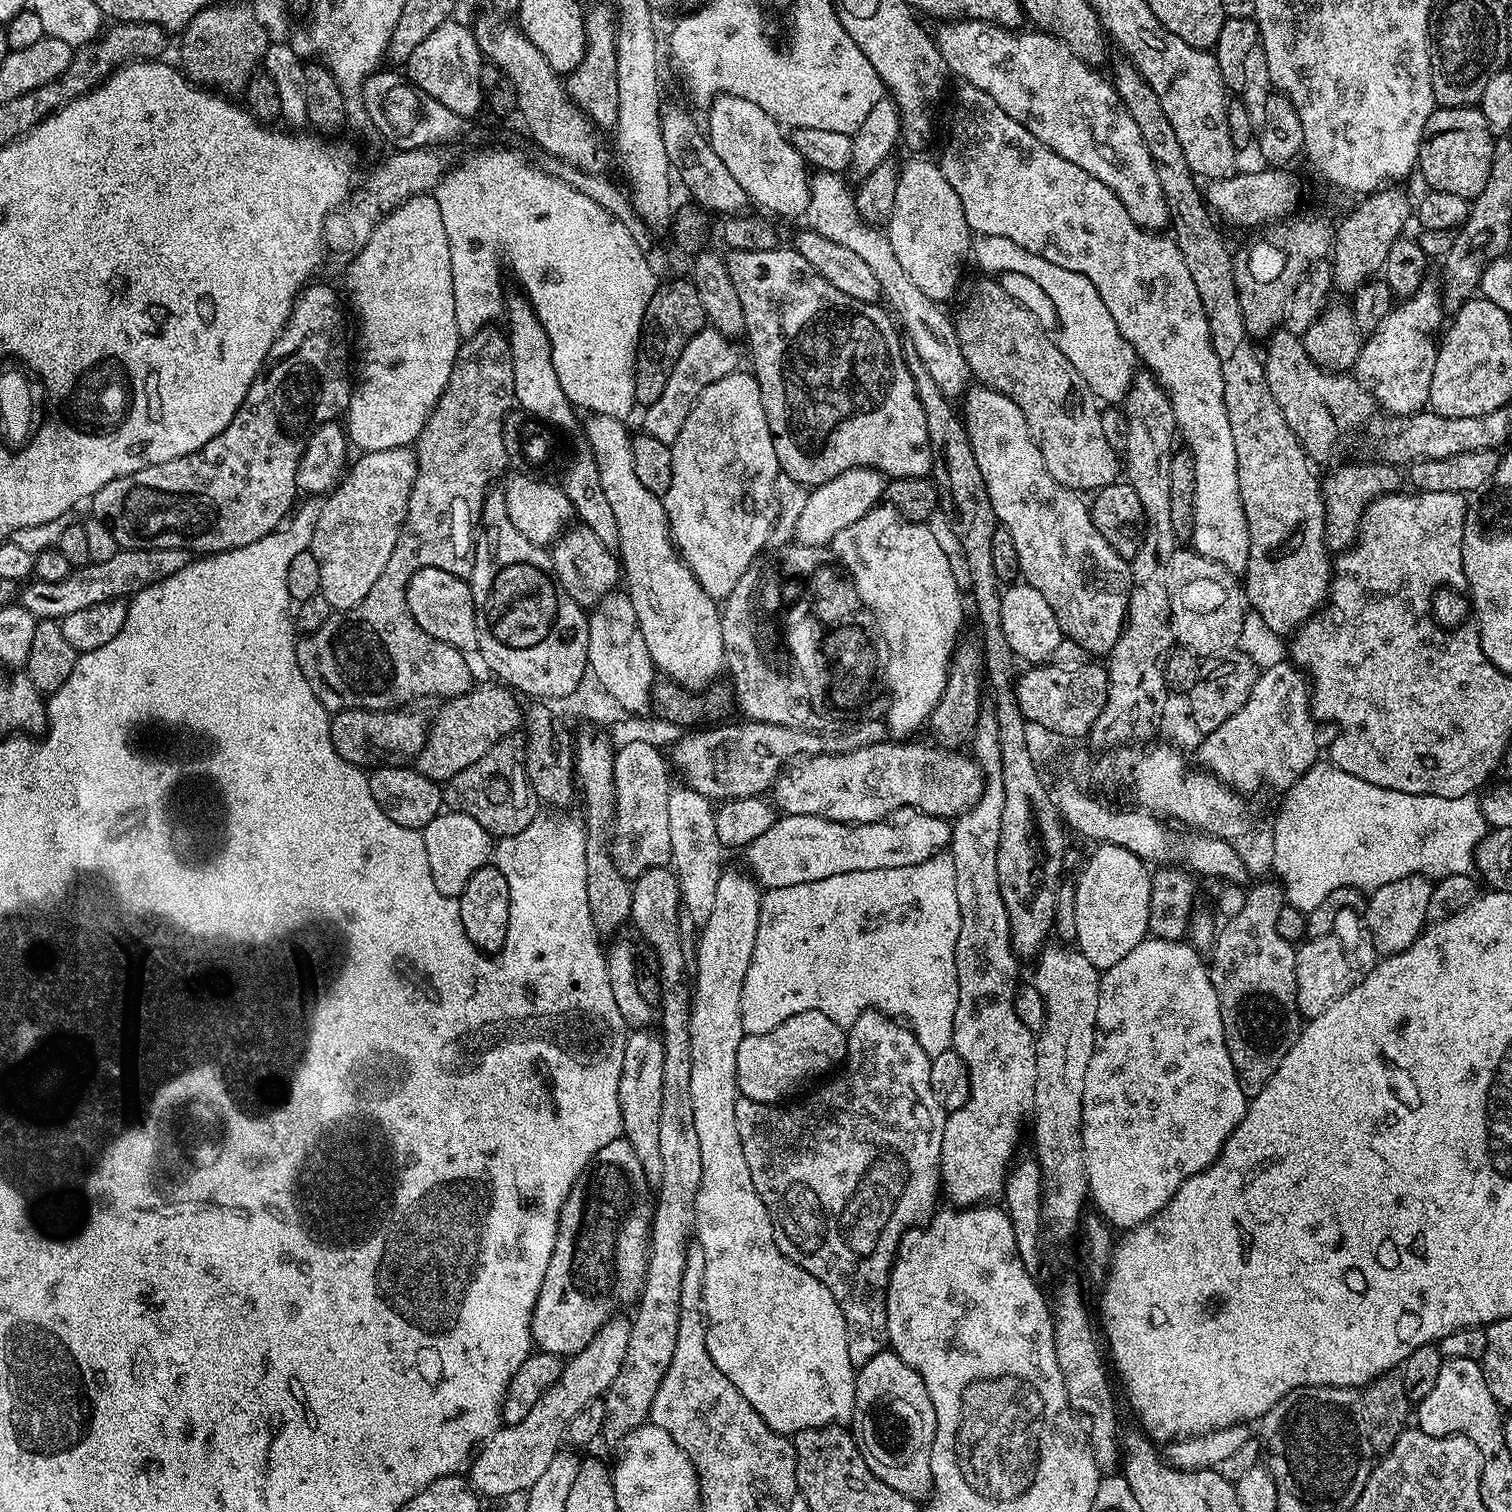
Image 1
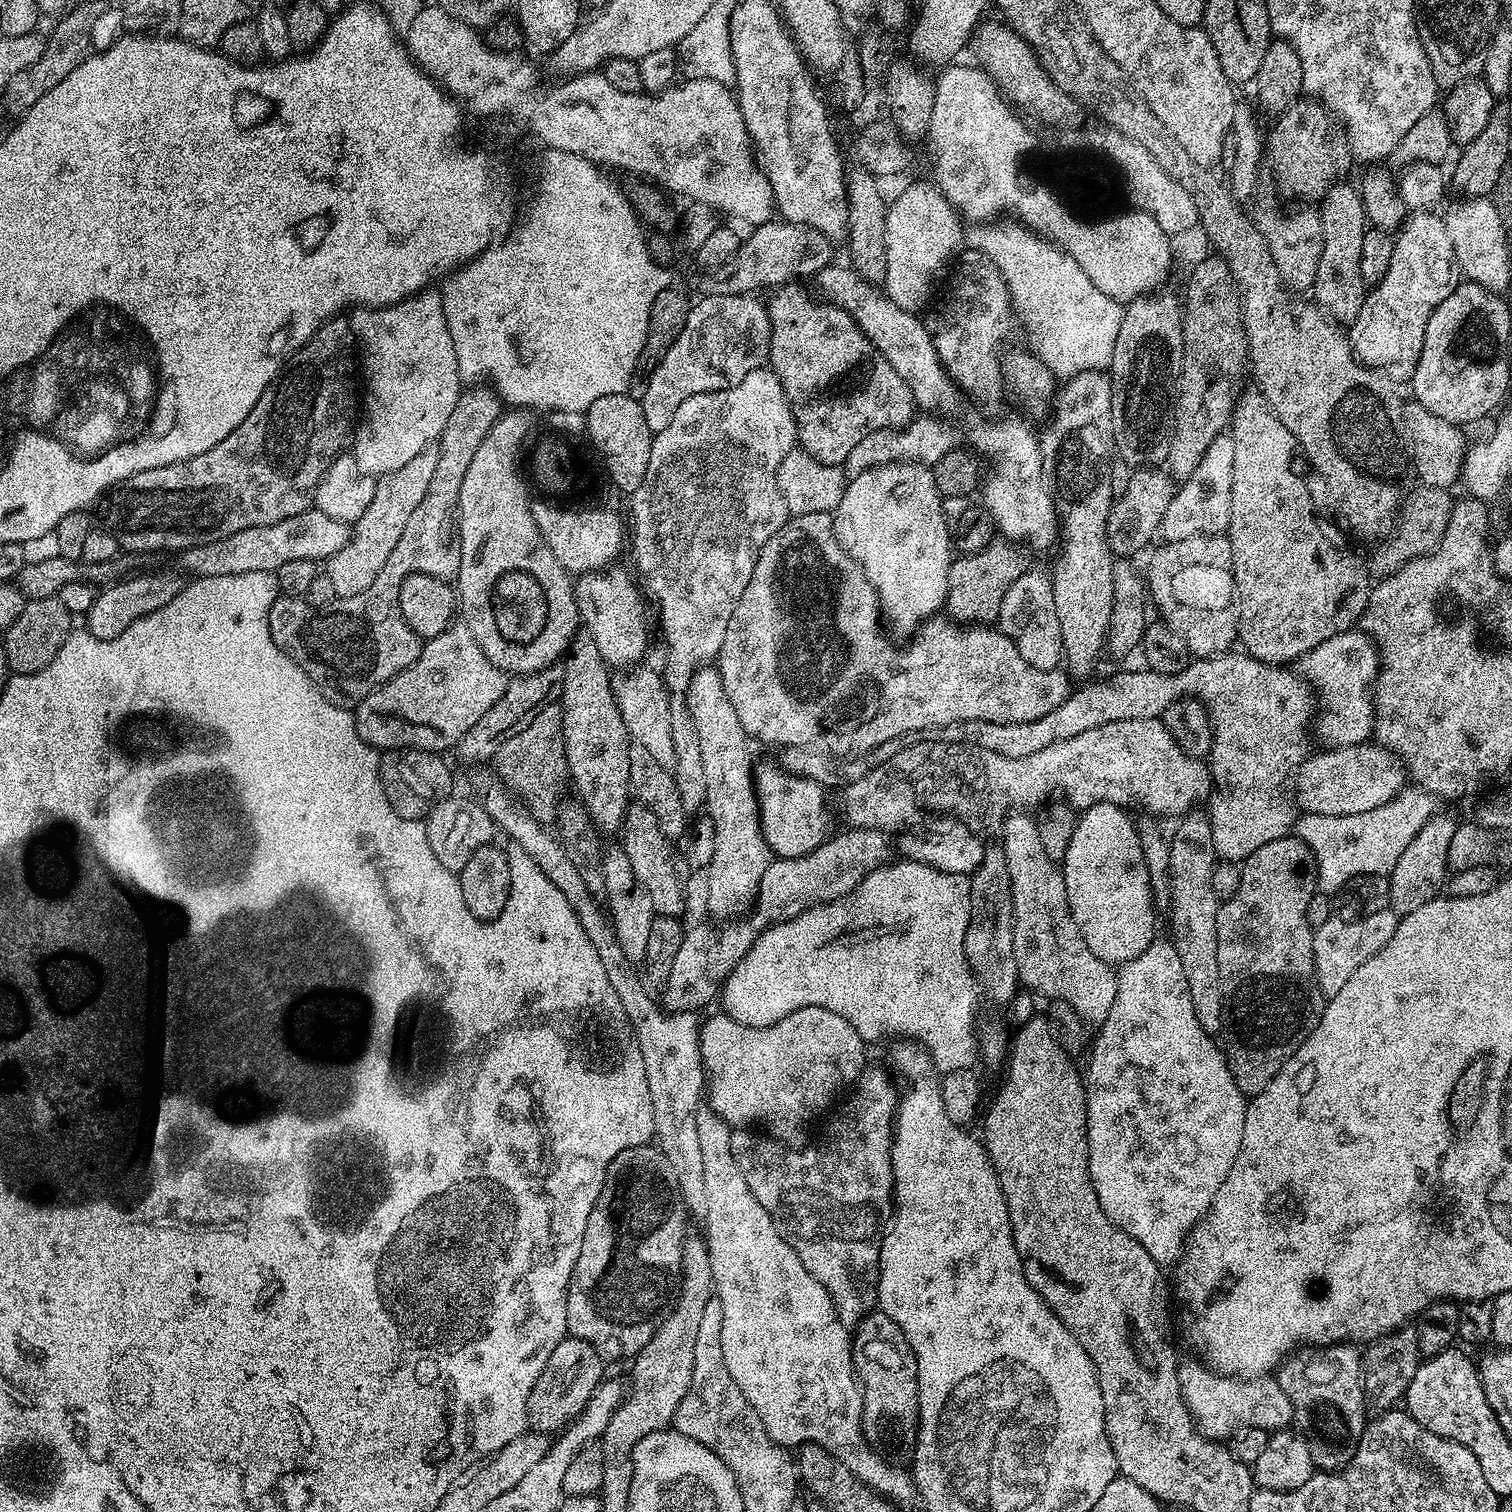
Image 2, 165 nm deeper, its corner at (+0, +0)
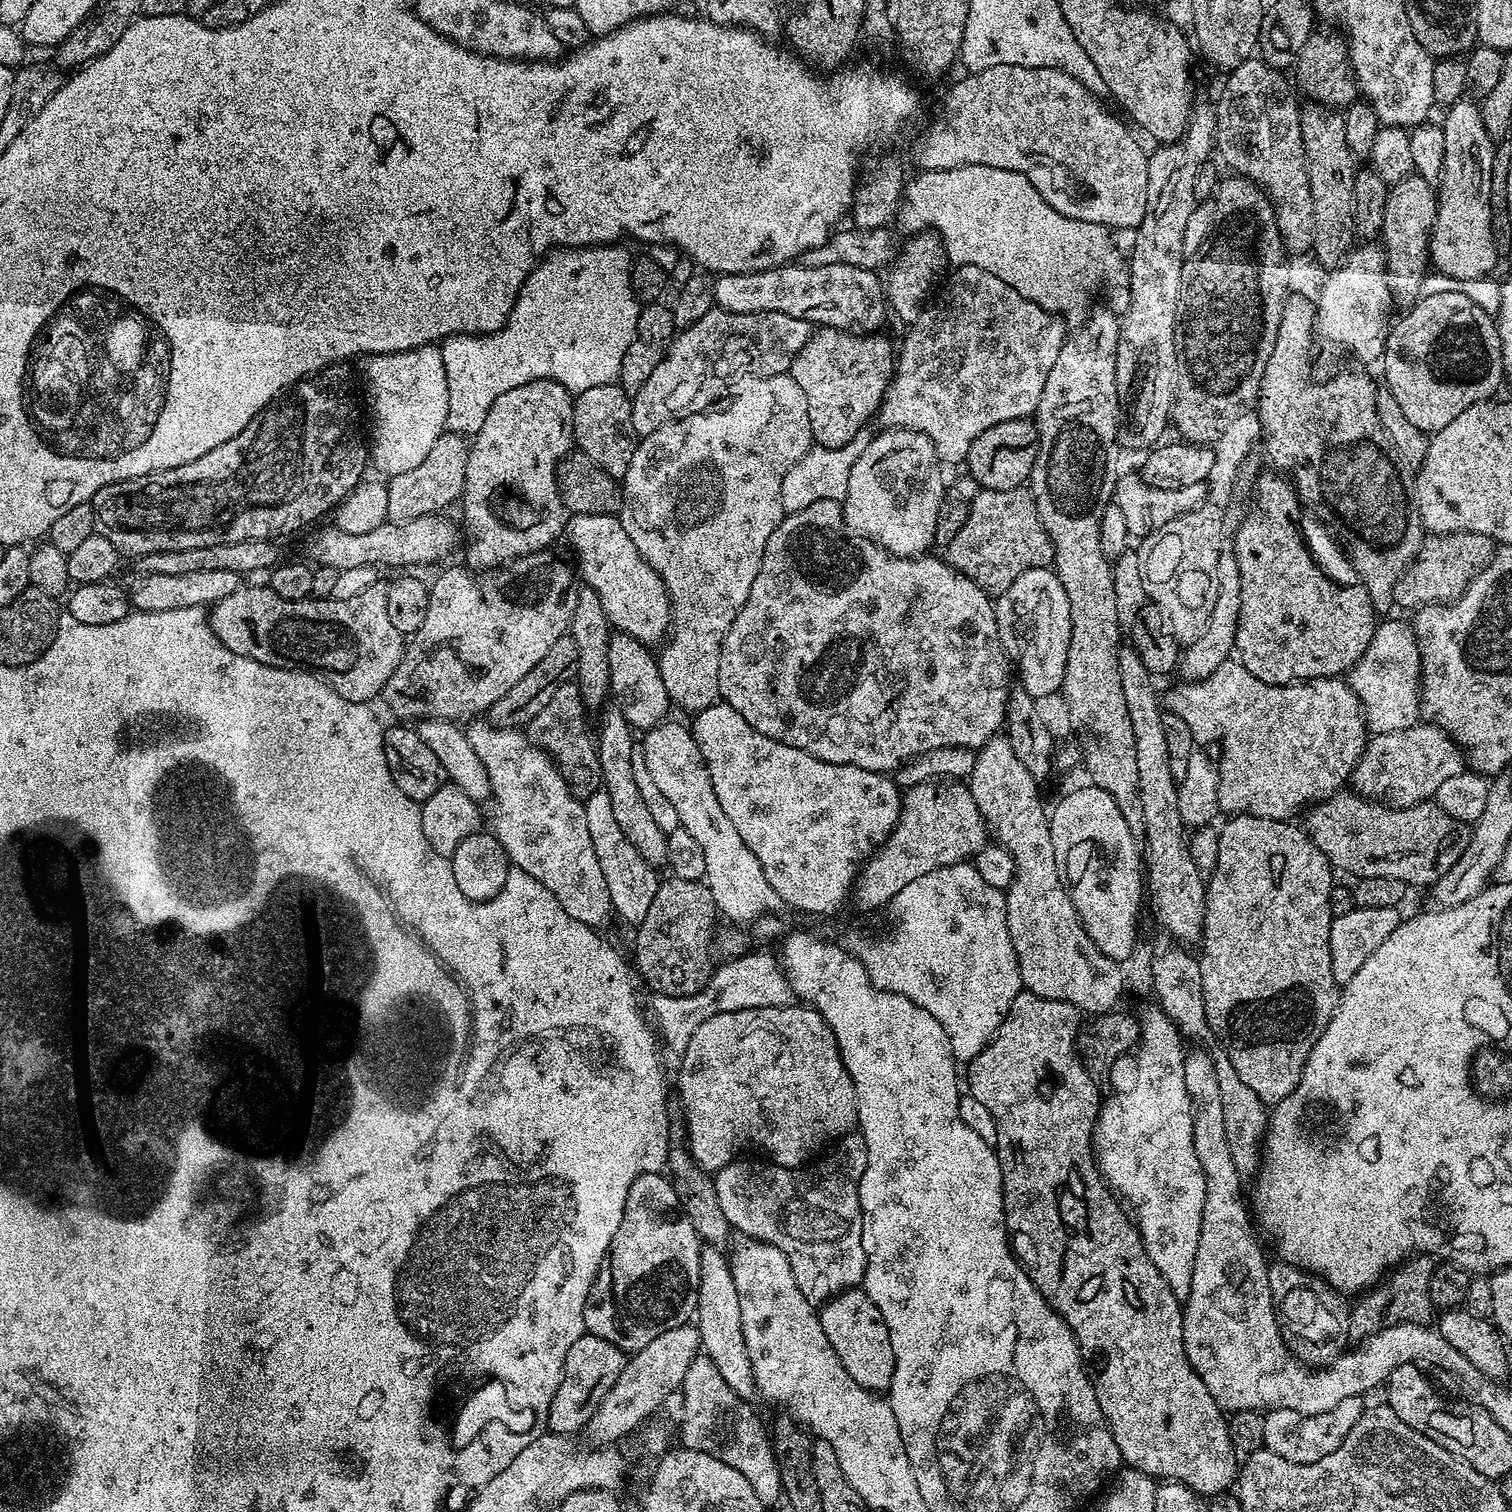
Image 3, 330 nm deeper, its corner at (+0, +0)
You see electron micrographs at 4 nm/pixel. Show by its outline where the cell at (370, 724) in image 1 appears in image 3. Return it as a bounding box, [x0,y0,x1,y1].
[382,550,576,722]

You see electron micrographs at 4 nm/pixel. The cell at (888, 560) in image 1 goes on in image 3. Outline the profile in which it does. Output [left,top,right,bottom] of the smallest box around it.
[842,428,946,556]

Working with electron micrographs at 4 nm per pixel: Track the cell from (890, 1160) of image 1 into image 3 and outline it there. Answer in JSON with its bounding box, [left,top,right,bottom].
[714,1134,866,1306]

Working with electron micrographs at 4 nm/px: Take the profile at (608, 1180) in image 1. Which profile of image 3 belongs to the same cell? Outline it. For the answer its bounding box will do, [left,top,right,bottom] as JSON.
[584,1172,702,1354]

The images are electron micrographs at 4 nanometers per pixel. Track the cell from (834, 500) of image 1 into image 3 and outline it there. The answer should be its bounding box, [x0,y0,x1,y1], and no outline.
[878,266,1066,465]

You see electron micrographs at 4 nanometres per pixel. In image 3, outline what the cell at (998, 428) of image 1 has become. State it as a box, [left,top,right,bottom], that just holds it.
[710,262,890,334]

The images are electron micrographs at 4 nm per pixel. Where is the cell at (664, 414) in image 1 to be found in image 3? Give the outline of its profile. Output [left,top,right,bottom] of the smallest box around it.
[632,306,813,437]

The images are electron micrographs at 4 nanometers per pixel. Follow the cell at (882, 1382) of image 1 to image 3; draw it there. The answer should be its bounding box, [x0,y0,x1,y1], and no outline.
[819,1287,894,1394]

